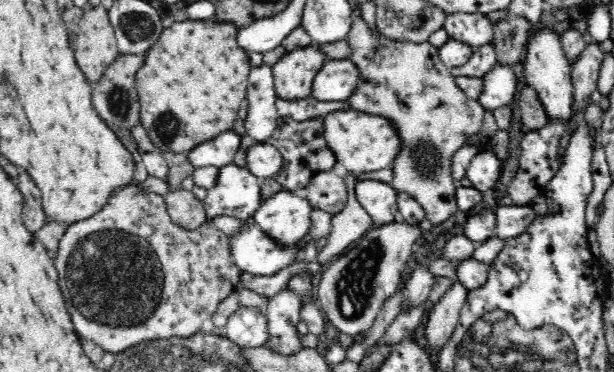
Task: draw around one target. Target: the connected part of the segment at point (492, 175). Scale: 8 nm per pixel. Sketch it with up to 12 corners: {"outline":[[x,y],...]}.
{"outline":[[486,148],[473,157],[465,182],[482,193],[495,187],[502,161]]}

